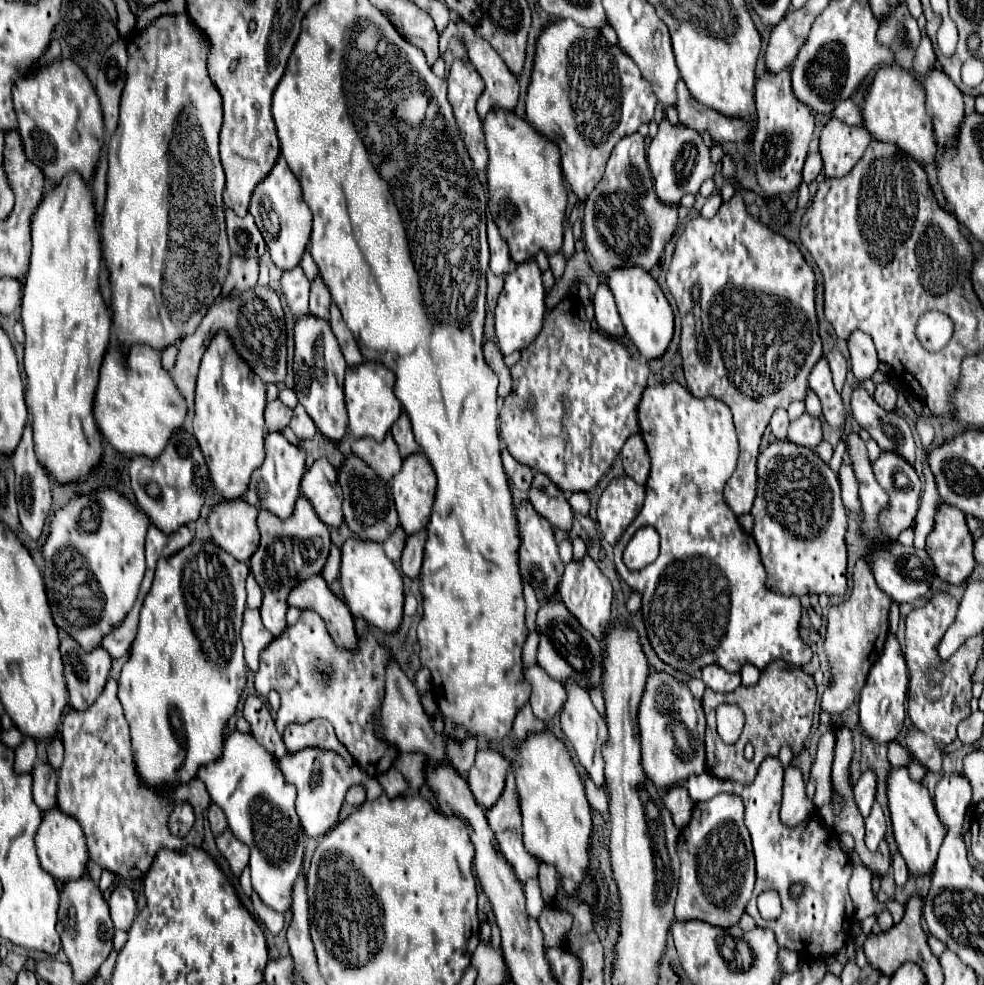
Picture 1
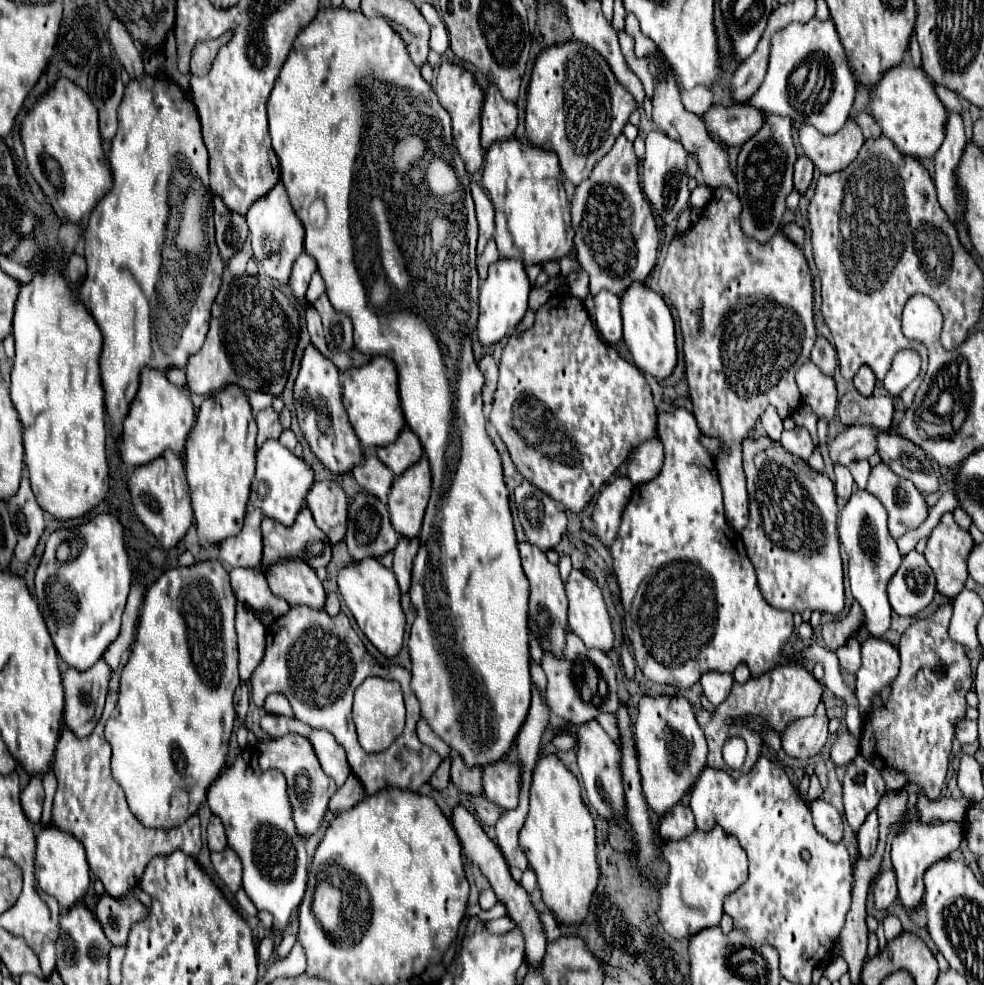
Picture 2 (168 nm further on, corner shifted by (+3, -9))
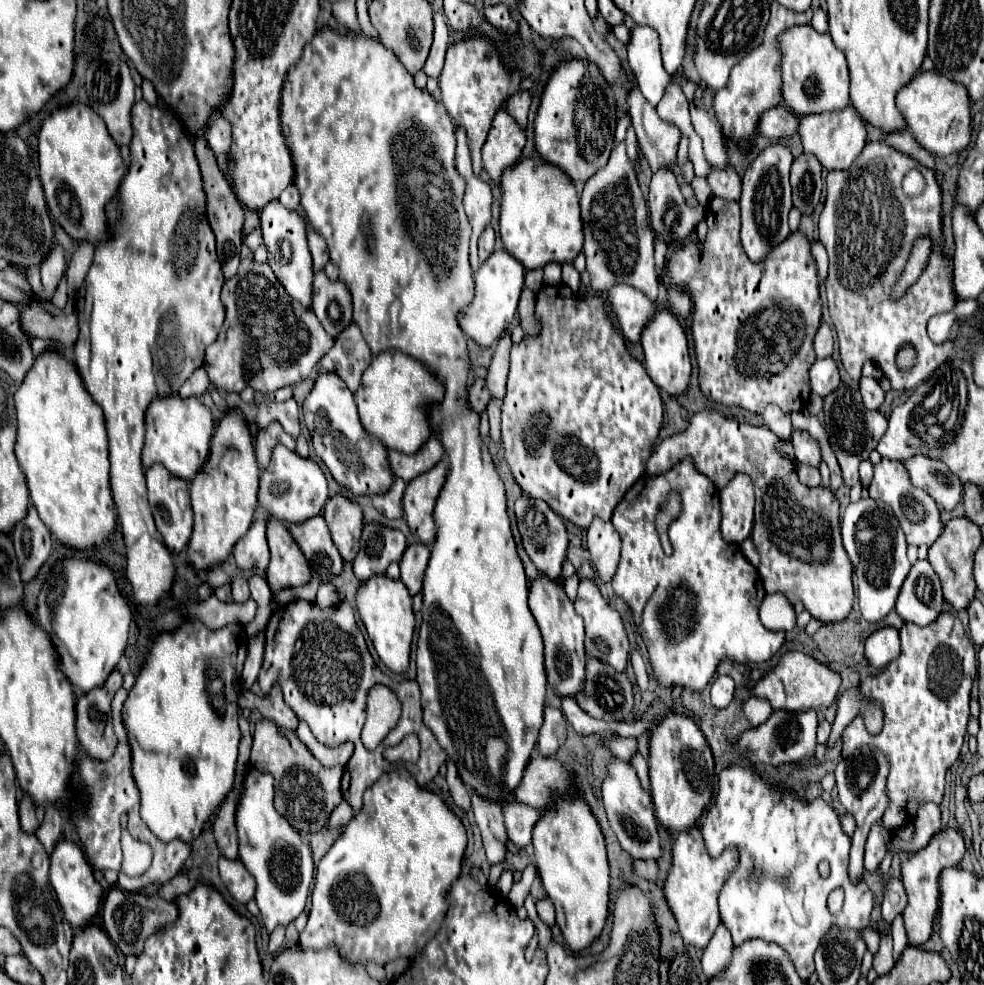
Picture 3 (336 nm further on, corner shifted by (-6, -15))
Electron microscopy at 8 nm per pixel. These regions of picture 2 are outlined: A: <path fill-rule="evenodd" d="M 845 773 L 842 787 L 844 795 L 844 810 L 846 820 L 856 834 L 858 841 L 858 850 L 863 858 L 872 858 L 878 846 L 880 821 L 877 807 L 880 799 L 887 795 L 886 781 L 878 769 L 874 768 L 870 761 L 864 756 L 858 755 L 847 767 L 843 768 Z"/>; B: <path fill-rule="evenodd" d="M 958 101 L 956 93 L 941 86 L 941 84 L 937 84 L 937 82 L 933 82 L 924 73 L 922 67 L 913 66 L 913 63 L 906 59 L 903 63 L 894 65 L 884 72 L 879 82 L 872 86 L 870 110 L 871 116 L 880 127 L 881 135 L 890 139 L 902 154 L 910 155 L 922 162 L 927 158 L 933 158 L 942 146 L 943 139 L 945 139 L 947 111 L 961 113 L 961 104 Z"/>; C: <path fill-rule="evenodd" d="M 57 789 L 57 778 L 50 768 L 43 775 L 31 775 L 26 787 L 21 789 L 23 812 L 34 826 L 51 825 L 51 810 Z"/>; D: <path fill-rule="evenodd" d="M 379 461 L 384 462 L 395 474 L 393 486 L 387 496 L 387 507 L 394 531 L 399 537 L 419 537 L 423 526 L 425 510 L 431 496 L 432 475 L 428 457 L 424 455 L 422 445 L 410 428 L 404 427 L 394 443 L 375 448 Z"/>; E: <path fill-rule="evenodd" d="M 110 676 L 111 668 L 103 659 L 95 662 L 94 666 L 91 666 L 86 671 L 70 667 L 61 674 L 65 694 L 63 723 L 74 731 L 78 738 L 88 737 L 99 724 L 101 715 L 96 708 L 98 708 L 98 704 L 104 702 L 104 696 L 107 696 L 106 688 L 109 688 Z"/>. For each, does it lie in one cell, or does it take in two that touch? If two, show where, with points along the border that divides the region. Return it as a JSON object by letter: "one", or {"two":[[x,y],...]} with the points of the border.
{"A":{"two":[[876,811],[873,810],[865,818],[856,833]]},"B":{"two":[[931,80],[931,86],[935,94],[947,110]]},"C":{"two":[[42,775],[41,781],[44,796],[39,825]]},"D":{"two":[[423,455],[406,469],[395,475]]},"E":"one"}

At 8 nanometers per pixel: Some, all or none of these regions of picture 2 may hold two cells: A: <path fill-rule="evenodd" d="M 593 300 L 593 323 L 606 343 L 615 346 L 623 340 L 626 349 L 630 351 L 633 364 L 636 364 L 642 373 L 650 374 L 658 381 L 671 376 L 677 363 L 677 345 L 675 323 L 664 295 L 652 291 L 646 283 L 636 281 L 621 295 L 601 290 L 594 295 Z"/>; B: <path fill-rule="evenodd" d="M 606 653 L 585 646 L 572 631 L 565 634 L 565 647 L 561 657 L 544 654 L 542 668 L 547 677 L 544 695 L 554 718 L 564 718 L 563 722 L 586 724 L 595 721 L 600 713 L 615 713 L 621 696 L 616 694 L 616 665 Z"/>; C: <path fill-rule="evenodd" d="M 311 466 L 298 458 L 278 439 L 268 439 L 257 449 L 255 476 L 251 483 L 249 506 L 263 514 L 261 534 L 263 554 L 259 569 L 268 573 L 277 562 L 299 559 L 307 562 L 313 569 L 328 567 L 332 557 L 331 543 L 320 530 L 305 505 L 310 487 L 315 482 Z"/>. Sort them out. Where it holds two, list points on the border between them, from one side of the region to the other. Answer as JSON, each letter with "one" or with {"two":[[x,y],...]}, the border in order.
{"A":{"two":[[619,295],[621,317],[623,339]]},"B":"one","C":{"two":[[305,505],[297,512],[293,523],[288,526],[269,517],[263,517]]}}

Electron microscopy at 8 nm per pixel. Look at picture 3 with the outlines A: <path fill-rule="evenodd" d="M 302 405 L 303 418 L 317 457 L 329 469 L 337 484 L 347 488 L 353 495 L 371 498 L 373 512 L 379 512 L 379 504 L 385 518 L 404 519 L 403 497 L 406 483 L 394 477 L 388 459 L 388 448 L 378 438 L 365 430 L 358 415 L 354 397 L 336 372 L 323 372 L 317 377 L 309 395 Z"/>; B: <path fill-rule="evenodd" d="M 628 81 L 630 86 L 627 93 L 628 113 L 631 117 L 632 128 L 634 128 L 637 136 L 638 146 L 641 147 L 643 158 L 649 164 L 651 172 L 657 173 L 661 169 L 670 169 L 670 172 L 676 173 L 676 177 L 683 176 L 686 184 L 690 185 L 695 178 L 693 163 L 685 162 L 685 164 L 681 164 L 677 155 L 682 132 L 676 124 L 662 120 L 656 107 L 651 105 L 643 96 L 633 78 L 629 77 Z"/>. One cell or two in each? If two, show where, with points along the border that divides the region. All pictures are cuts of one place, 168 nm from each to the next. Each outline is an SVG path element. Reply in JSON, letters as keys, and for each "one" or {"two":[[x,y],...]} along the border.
{"A":{"two":[[394,477],[390,485],[383,492],[370,497]]},"B":"one"}

